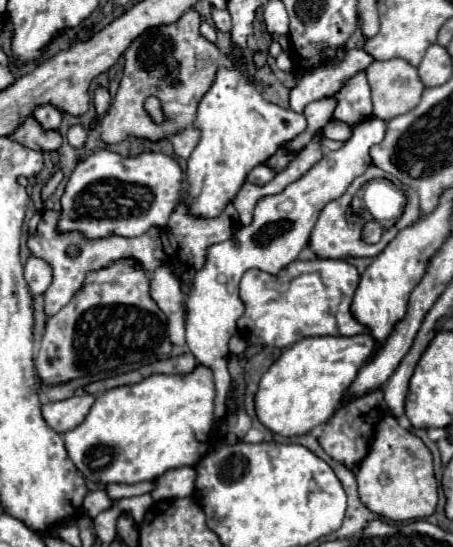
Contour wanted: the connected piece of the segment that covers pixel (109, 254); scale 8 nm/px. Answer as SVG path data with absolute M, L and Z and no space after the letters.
M42 209L42 211L34 213L34 217L28 221L28 241L26 241L28 251L32 257L44 259L52 269L52 283L44 293L46 315L56 315L64 305L68 305L68 301L72 297L76 297L76 293L84 287L86 275L90 271L104 269L120 259L132 259L138 263L138 269L152 273L156 267L160 267L162 263L166 263L174 257L174 249L168 241L168 235L160 227L152 227L144 235L132 237L132 239L106 237L100 241L88 241L88 239L80 237L78 233L56 233L56 217L58 217L58 211Z

